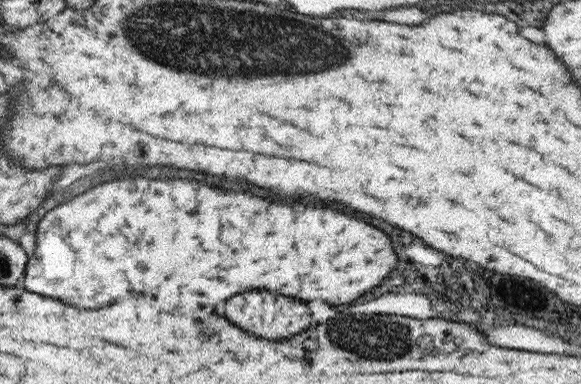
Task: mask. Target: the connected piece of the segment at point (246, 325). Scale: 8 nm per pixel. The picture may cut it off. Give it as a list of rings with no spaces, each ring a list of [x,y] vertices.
[[[250,290],[250,292],[240,292],[226,302],[224,318],[228,322],[234,322],[234,326],[238,326],[240,330],[246,330],[248,334],[258,334],[262,338],[278,340],[278,338],[288,338],[290,334],[298,334],[304,328],[308,328],[311,312],[309,306],[306,306],[307,303],[294,297],[278,296],[266,290]]]

